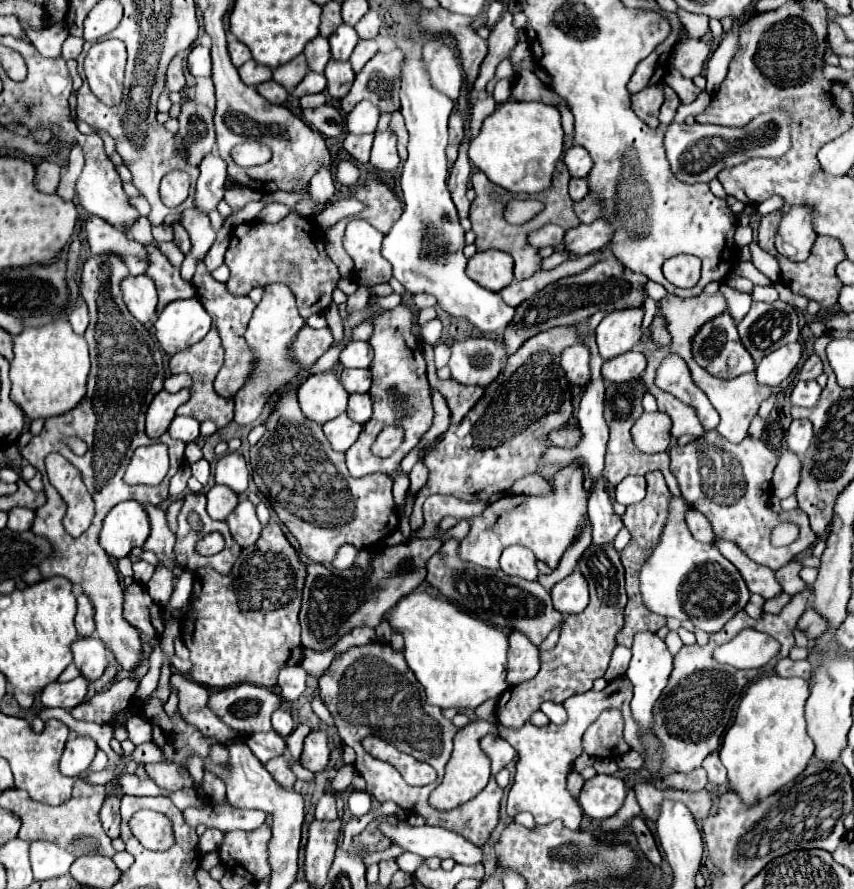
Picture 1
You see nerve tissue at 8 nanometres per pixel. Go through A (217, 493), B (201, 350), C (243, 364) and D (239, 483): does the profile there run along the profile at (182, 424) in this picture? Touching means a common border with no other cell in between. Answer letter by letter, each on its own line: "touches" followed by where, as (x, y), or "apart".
A: apart
B: touches (190, 416)
C: apart
D: apart

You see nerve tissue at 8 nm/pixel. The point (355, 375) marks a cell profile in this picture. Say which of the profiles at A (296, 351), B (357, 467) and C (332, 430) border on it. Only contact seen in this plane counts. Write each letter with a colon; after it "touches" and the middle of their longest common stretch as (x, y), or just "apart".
A: apart
B: touches (371, 380)
C: apart

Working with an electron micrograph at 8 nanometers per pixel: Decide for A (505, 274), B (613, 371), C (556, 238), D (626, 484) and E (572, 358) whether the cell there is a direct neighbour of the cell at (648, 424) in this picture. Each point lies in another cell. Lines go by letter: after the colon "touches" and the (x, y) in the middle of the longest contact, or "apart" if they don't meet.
A: apart
B: apart
C: apart
D: apart
E: apart

